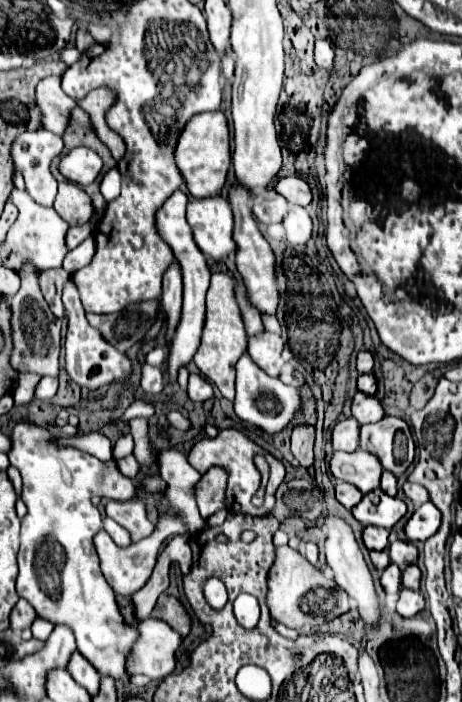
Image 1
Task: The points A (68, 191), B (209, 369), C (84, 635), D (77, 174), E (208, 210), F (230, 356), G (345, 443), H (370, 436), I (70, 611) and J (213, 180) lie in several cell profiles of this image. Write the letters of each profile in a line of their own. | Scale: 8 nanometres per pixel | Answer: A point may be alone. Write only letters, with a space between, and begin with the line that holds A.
A
B F
C I
D
E
G
H
J

